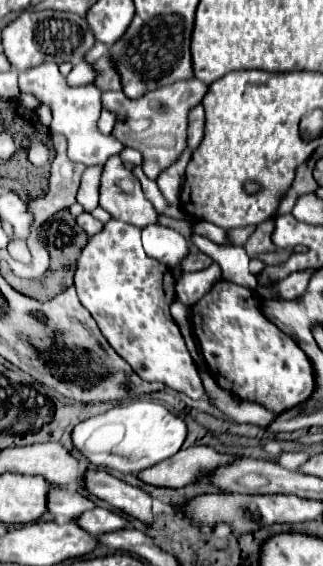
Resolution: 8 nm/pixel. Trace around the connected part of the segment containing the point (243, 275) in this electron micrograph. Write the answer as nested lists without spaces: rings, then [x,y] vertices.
[[[191,233],[191,241],[203,251],[207,253],[213,261],[217,261],[223,269],[223,279],[229,281],[229,283],[237,283],[237,285],[243,285],[247,289],[255,289],[257,283],[253,283],[253,275],[249,273],[249,259],[247,259],[247,253],[243,251],[243,247],[221,247],[221,245],[215,245],[213,241],[197,235],[197,233]]]

